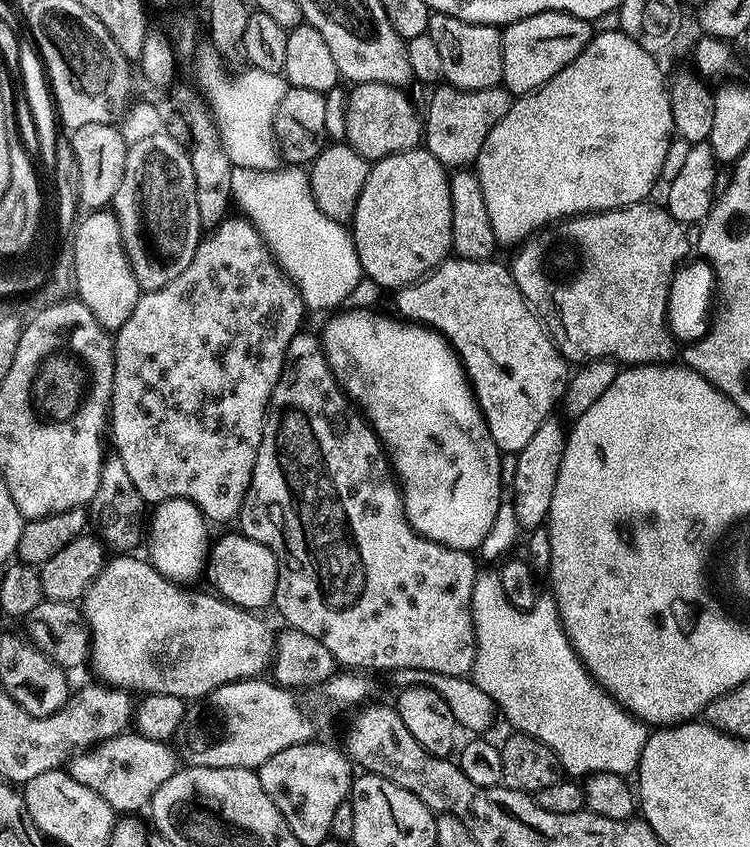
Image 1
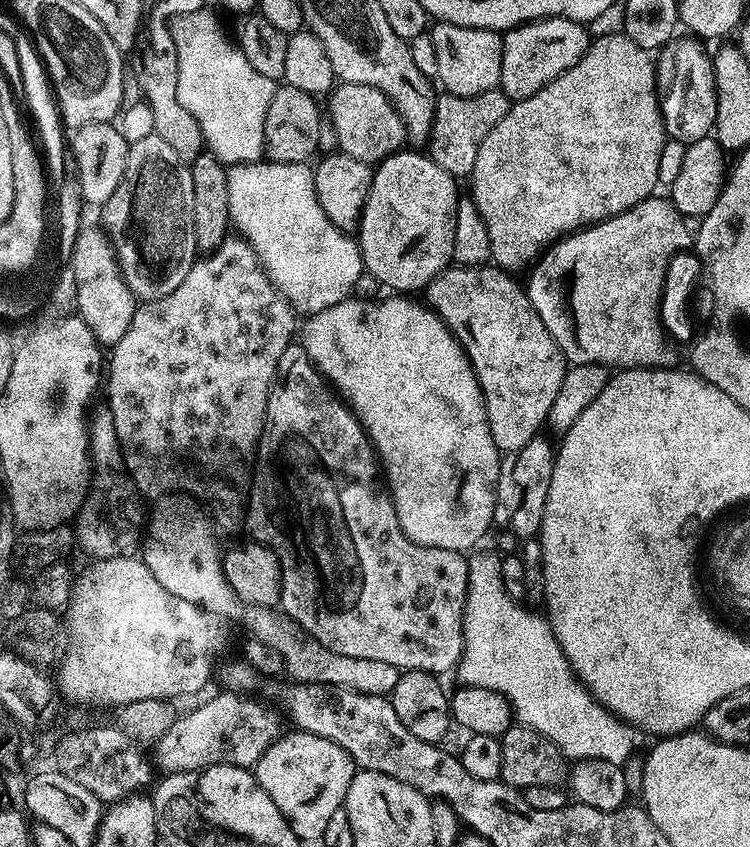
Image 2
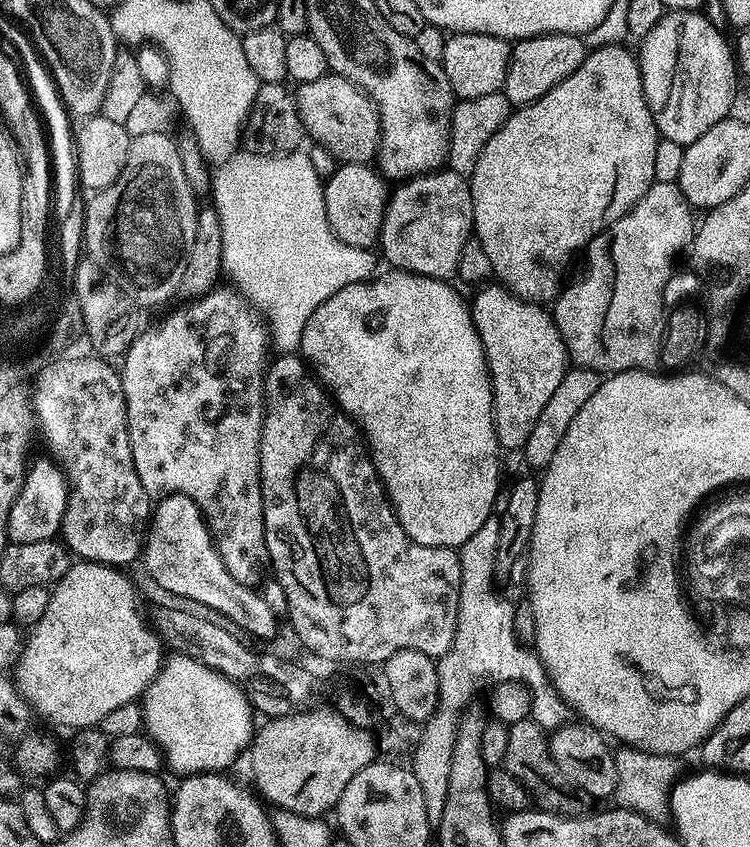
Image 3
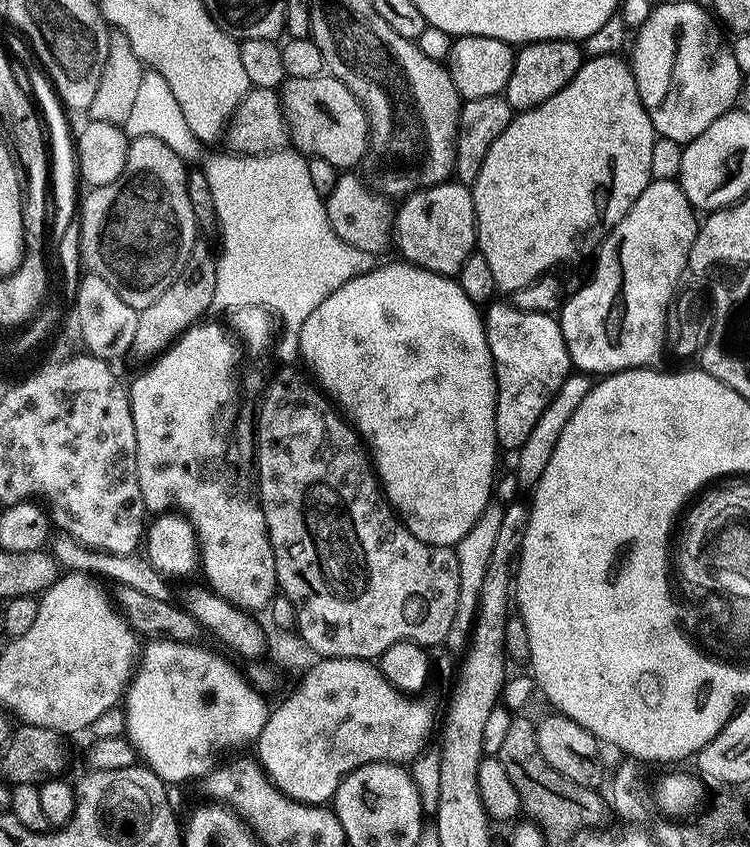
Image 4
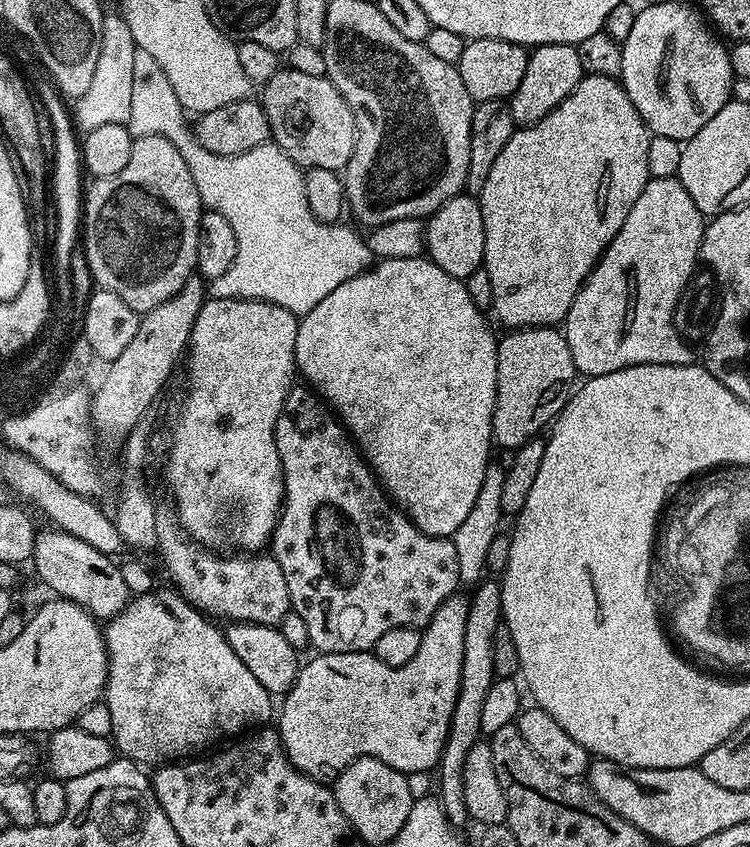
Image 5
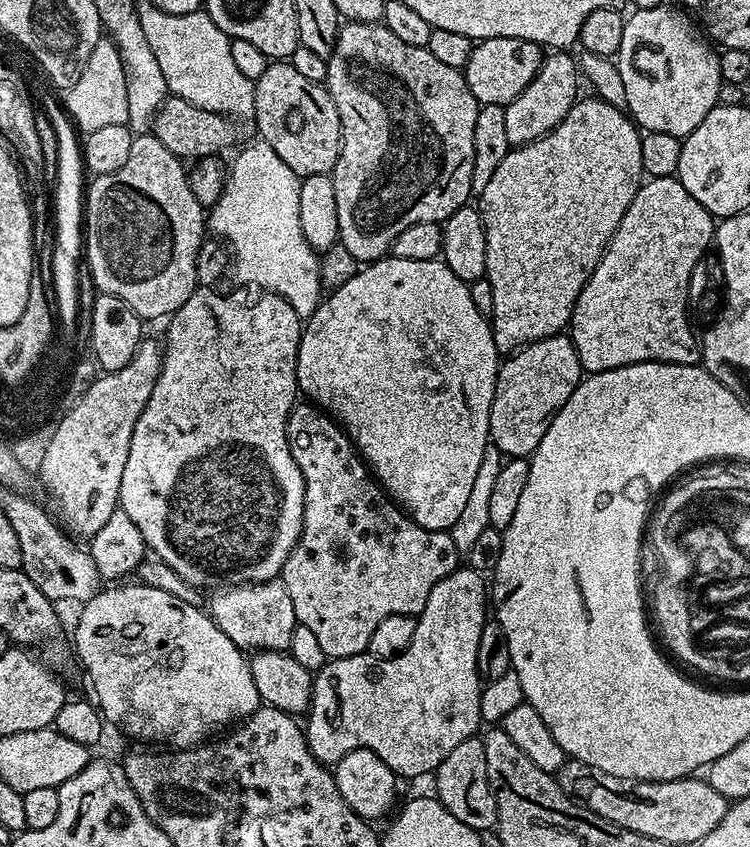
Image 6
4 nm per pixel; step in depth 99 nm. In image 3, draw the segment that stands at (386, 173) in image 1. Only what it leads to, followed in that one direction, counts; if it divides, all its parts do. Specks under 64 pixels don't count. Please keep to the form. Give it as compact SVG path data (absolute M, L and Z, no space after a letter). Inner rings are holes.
M426 172L397 183L391 189L380 226L379 251L393 269L447 281L458 266L462 246L470 238L472 190L469 181L456 172Z

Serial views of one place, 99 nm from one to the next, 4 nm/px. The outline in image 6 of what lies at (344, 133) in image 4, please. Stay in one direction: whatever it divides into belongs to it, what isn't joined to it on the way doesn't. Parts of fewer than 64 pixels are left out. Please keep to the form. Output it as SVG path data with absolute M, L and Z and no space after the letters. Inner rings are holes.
M272 62L269 63L268 69L262 73L262 78L254 81L256 89L254 90L254 125L260 131L259 139L263 143L270 146L270 150L274 150L274 154L278 154L278 158L282 158L282 162L286 162L286 166L290 166L290 170L294 170L294 174L301 178L305 176L313 176L314 174L329 174L332 167L336 165L336 159L340 153L340 119L338 118L338 110L334 106L334 98L330 98L327 87L323 83L306 78L303 74L298 74L298 70L294 70L294 66L290 62Z

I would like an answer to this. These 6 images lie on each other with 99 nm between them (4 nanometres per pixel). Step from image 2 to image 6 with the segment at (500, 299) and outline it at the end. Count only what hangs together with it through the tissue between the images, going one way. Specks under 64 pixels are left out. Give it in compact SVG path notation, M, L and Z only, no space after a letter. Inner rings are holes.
M561 334L528 344L520 351L511 353L505 360L508 361L505 364L503 361L494 372L496 393L494 402L490 406L488 434L491 443L505 457L528 458L538 446L538 442L542 442L542 434L550 430L550 422L554 422L554 414L558 414L558 410L566 406L566 398L570 398L570 394L574 394L574 390L580 385L582 369L578 350L574 346L571 335Z

